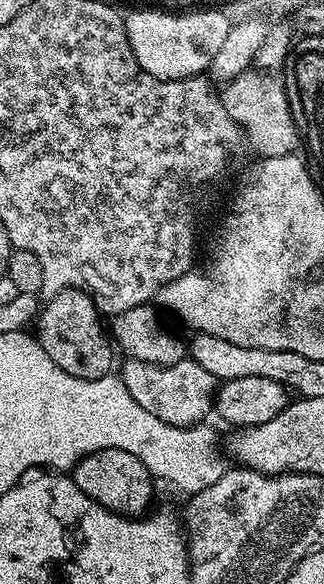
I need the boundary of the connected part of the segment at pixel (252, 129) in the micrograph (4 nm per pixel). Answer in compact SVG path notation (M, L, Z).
M249 70L227 81L218 92L226 114L234 118L246 144L248 140L249 146L260 158L293 155L300 144L300 132L296 129L296 116L292 113L294 104L290 99L289 89L285 81L283 84L272 76L275 75L264 70Z

